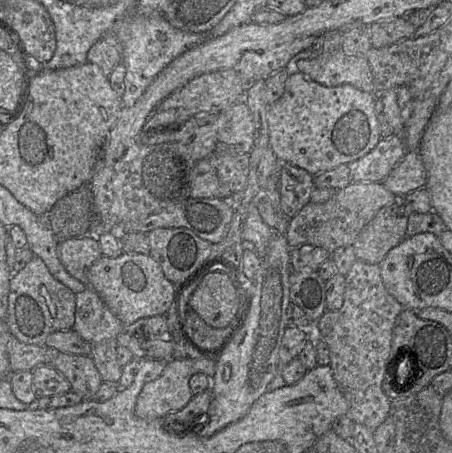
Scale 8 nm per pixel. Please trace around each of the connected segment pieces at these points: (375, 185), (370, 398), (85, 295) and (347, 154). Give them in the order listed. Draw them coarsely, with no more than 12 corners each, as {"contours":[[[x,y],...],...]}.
{"contours":[[[351,182],[288,220],[290,248],[353,245],[396,201],[383,182]],[[356,259],[340,309],[313,325],[346,413],[374,431],[403,305]],[[91,287],[75,294],[72,330],[103,382],[118,383],[123,324]],[[290,70],[269,146],[313,176],[381,139],[374,93]]]}

